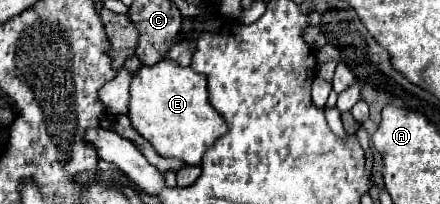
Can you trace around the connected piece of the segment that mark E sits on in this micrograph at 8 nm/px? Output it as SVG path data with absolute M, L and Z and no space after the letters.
M166 58L154 66L142 66L130 84L132 126L154 146L160 156L178 158L188 166L200 166L206 150L226 134L226 120L208 102L206 78L192 68L182 68Z

